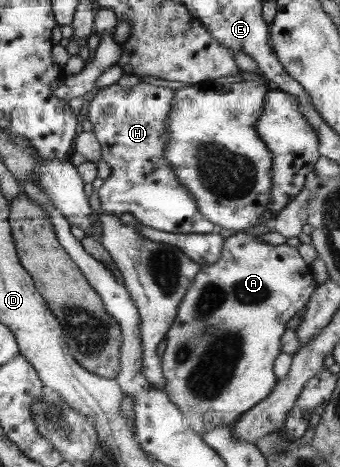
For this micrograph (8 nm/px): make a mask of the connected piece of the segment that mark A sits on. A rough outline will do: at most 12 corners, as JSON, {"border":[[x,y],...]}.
{"border":[[244,232],[200,265],[163,389],[202,436],[271,394],[317,286]]}

